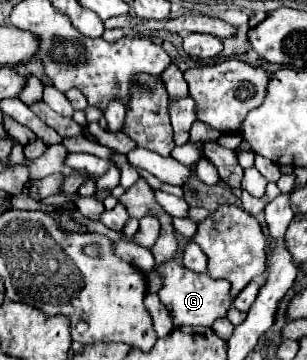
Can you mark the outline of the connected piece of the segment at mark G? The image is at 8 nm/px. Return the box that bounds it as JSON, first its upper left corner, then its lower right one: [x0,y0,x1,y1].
[157,260,233,326]

